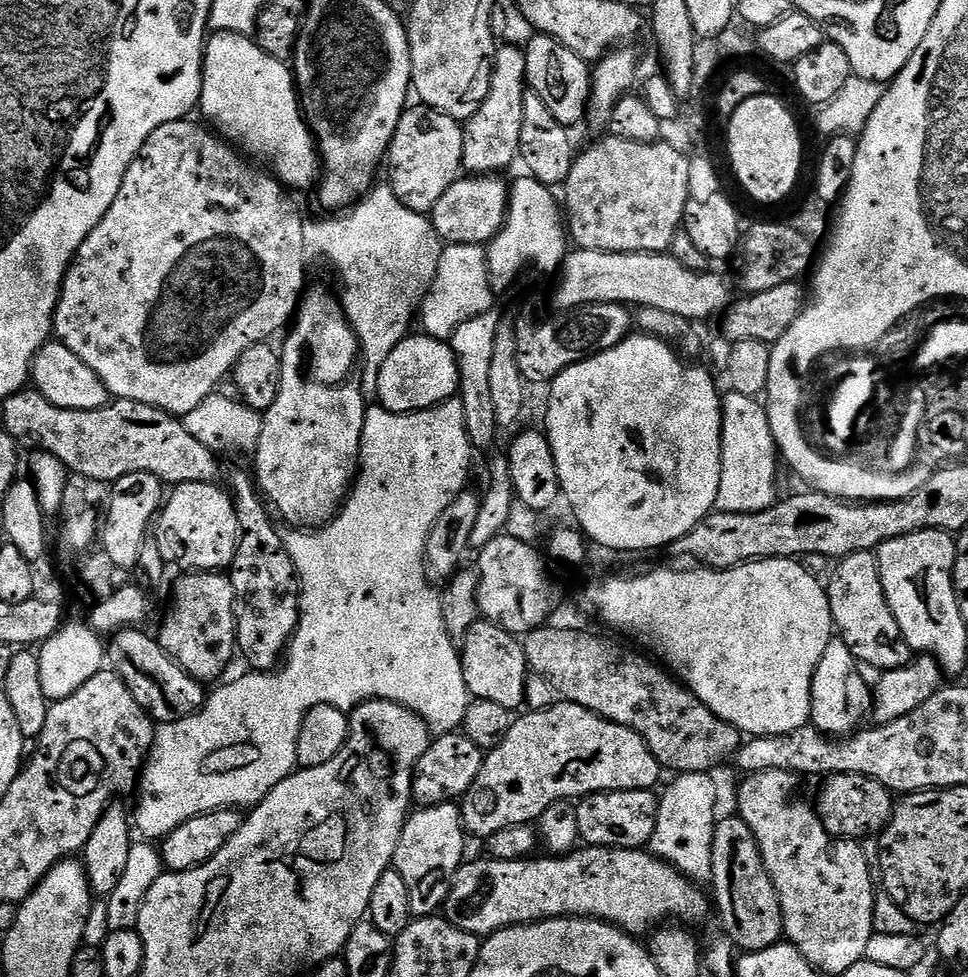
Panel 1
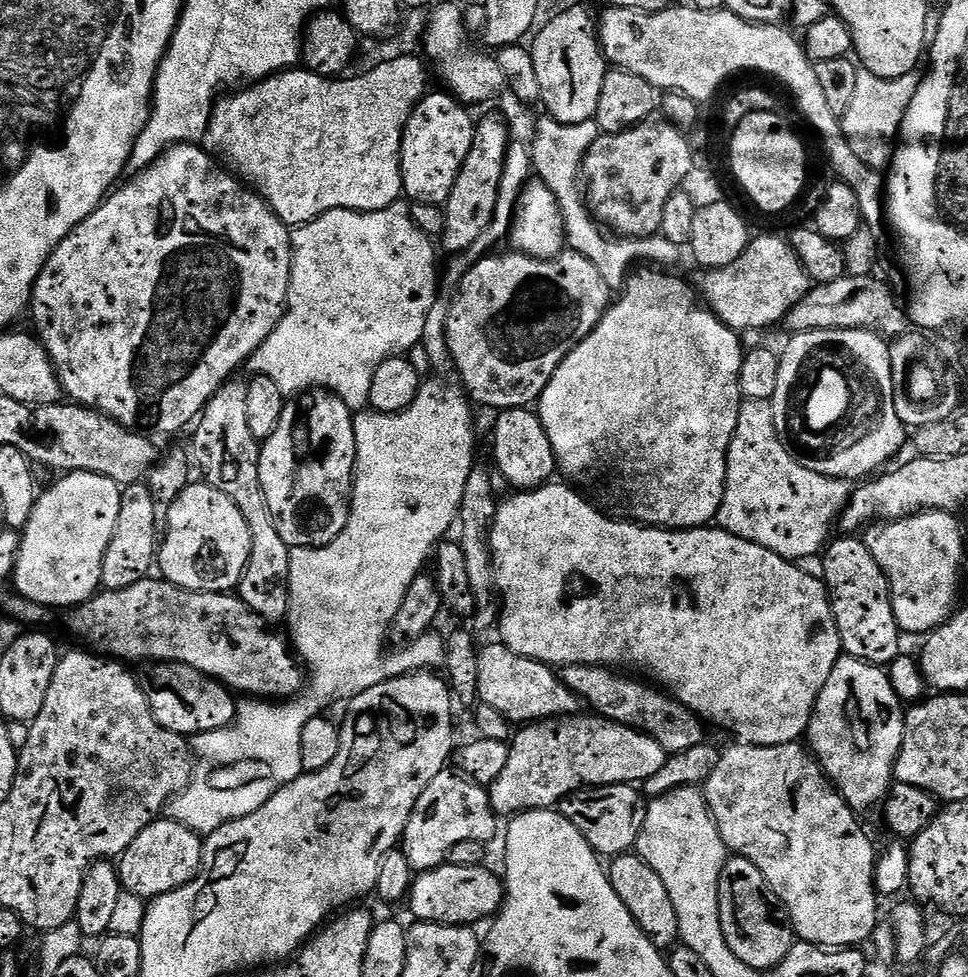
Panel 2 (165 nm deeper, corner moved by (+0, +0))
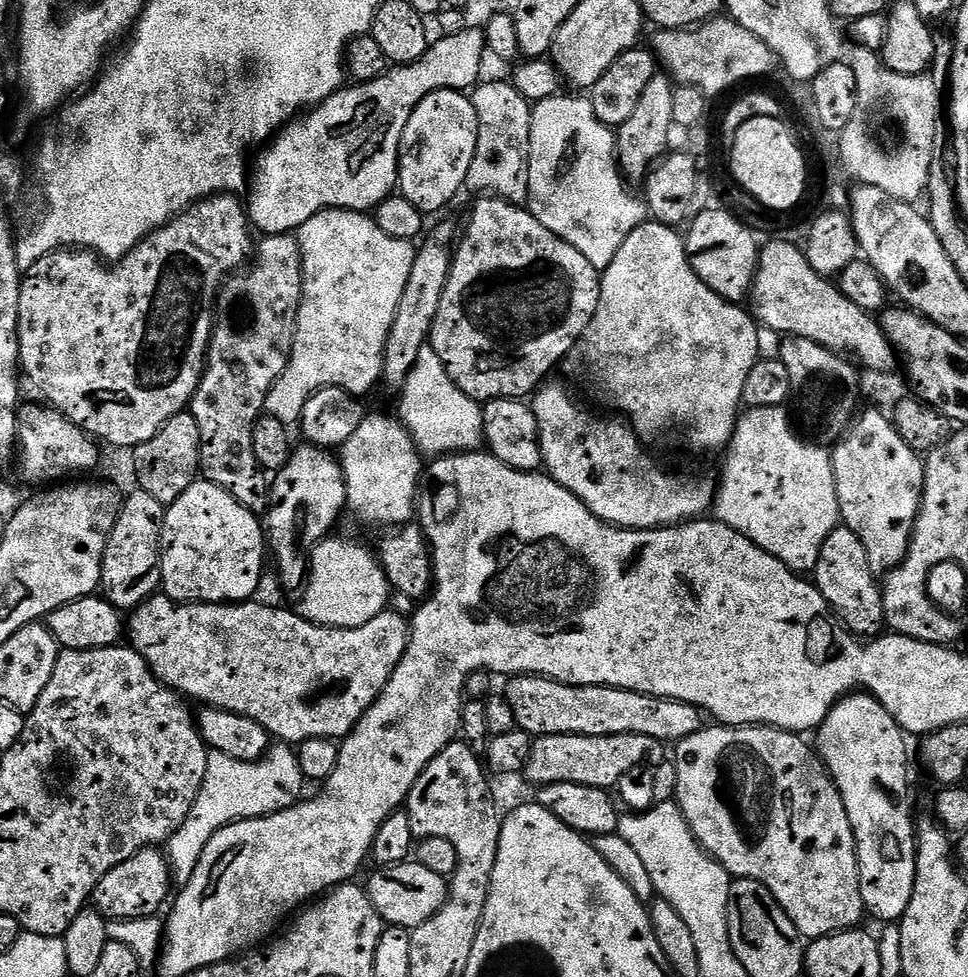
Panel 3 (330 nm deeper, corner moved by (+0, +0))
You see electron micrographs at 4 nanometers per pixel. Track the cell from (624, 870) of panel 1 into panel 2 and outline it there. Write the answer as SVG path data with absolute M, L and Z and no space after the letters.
M447 862L428 872L421 872L413 879L410 905L415 919L430 924L479 925L479 920L487 921L495 917L504 907L504 882L488 866L454 866Z

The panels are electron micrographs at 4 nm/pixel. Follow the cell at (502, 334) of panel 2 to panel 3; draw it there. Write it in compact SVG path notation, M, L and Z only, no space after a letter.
M480 198L480 201L472 208L472 221L468 224L468 229L464 232L464 241L457 243L454 248L454 259L452 269L446 282L446 290L442 290L442 303L438 305L438 314L432 323L432 334L430 337L431 351L442 358L442 366L446 374L458 386L458 390L477 402L487 402L489 400L506 400L509 398L528 398L533 395L545 383L544 375L559 362L567 357L580 343L581 336L584 335L586 326L594 318L598 310L600 301L600 282L602 276L597 268L590 266L586 258L574 246L570 246L565 240L560 240L538 218L534 218L527 207L513 204L499 198Z

